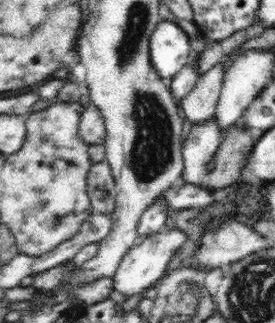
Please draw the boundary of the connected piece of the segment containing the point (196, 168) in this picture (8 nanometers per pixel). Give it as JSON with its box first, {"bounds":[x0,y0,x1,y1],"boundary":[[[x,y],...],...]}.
{"bounds":[180,113,223,187],"boundary":[[[214,113],[212,119],[201,124],[193,124],[189,129],[186,139],[182,141],[184,168],[180,183],[190,183],[199,187],[207,186],[207,183],[203,181],[203,175],[207,173],[207,164],[214,157],[216,149],[222,142],[222,137],[223,131],[221,130],[221,126],[217,124],[217,117],[214,116]]]}

